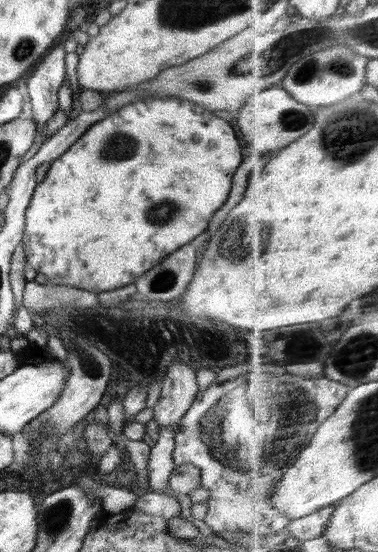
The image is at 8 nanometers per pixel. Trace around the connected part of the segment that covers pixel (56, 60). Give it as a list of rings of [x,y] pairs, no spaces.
[[[64,45],[54,47],[46,57],[32,69],[26,76],[30,103],[32,104],[32,116],[36,123],[37,134],[34,144],[24,154],[23,161],[34,157],[40,146],[47,140],[42,129],[46,127],[46,121],[51,118],[58,107],[58,89],[67,76],[65,74]]]

